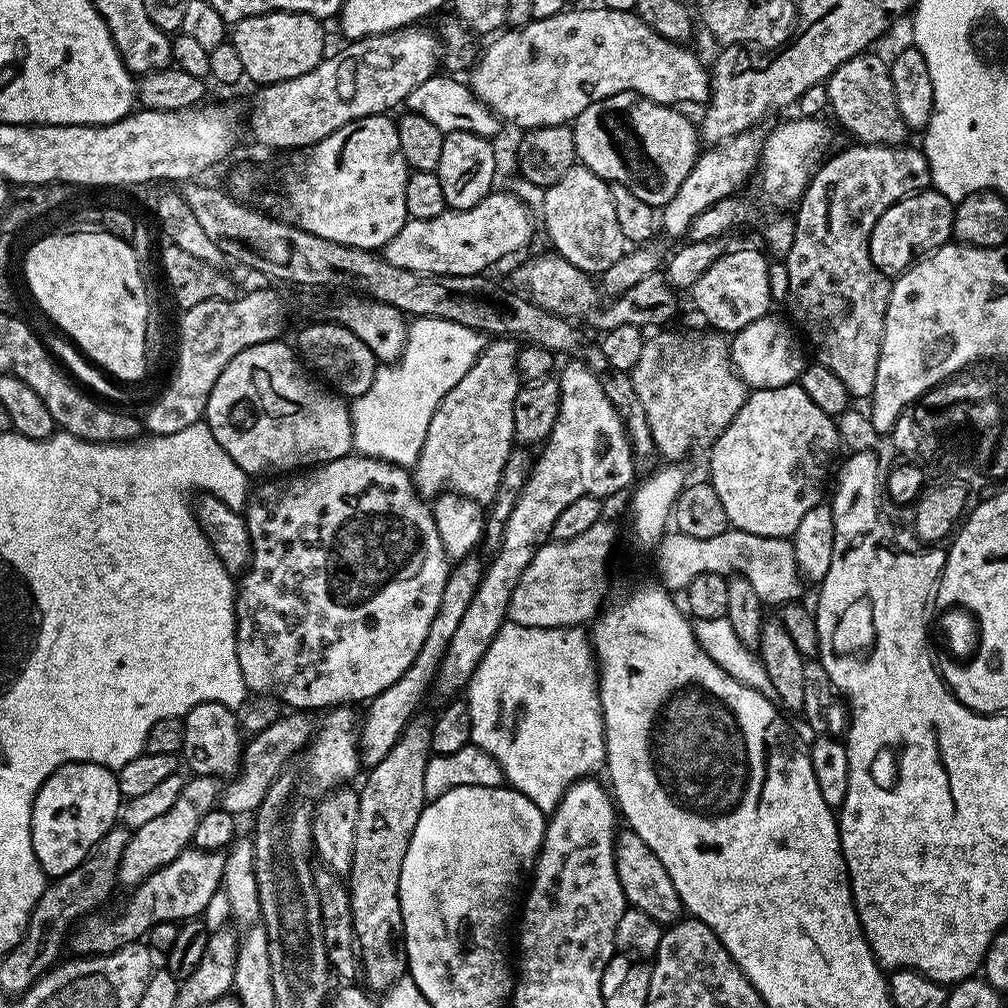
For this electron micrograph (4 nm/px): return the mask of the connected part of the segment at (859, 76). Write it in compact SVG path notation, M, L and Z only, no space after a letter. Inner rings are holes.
M861 54L842 62L828 75L828 108L836 115L836 120L849 132L853 141L861 144L890 144L900 146L910 136L906 122L902 122L902 114L898 114L898 102L894 98L894 82L888 73L889 65L886 60L873 54Z

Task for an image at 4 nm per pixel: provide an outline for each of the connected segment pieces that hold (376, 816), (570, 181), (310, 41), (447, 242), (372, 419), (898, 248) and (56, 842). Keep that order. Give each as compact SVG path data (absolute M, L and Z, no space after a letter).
M427 723L408 724L396 745L390 750L390 754L386 754L382 762L371 765L369 772L372 773L365 778L364 785L358 788L360 798L358 830L354 838L354 862L352 869L348 871L346 885L350 898L350 910L354 914L356 944L360 948L362 980L365 980L363 983L367 991L372 994L389 992L408 971L408 955L402 946L404 923L400 905L400 875L402 862L406 858L406 850L410 846L410 838L414 834L414 826L418 826L418 818L426 803L426 766L431 752L431 727Z
M576 163L573 168L566 170L554 186L544 189L544 202L542 205L544 211L544 228L548 231L548 240L553 244L555 255L566 258L578 270L589 274L603 274L618 258L626 254L629 247L628 239L622 234L622 229L618 227L618 217L614 211L614 198L612 189L608 181L604 180L598 174L594 174L583 164Z
M301 12L254 14L254 18L242 18L231 25L230 43L238 50L245 77L256 86L267 86L310 74L324 61L324 28L321 21Z
M493 190L470 210L445 210L438 218L409 219L382 249L391 266L423 273L426 276L479 276L491 264L520 252L532 240L529 205L511 191Z
M415 317L409 323L408 341L400 359L377 367L370 390L351 401L353 449L359 455L373 456L375 460L411 469L426 442L426 430L430 430L430 418L434 418L434 410L438 410L442 398L446 398L446 394L450 394L450 390L454 390L454 386L466 378L466 370L474 366L485 343L485 337L470 326L436 317Z
M935 190L914 192L906 199L898 201L874 226L870 234L870 258L874 266L889 278L911 268L917 260L929 252L952 240L952 209L953 201L947 200L942 193Z
M73 762L64 764L40 787L34 798L30 826L32 827L32 845L34 854L42 866L45 877L55 878L65 876L74 870L92 852L97 844L111 828L117 827L118 817L122 812L122 797L118 790L116 772L111 768L104 768L101 764L87 762Z

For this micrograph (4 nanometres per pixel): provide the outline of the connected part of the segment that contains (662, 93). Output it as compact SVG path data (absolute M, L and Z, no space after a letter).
M603 6L597 8L580 8L577 12L565 10L554 14L554 18L542 18L541 20L531 20L524 28L514 28L504 30L495 37L496 40L488 49L479 53L478 59L471 69L470 87L483 104L496 113L501 121L517 124L520 130L529 128L541 128L542 126L558 126L559 124L568 124L575 121L578 114L582 114L582 110L586 110L586 106L590 106L594 102L598 102L607 96L613 96L619 92L636 92L640 96L645 96L653 100L655 104L666 104L669 106L685 106L684 104L700 104L703 105L710 96L710 72L694 53L684 44L676 44L673 40L662 38L662 34L658 34L654 30L650 30L650 26L646 26L646 22L642 22L635 11L623 12L622 10L610 10Z

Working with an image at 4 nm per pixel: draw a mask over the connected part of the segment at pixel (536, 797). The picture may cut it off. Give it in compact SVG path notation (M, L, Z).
M511 622L500 625L500 629L494 634L486 654L478 662L474 674L468 679L466 699L470 710L470 726L472 727L472 744L480 748L504 771L505 781L517 792L521 792L538 810L546 814L552 813L558 806L561 796L575 780L591 777L596 771L603 769L606 764L606 746L604 745L604 715L600 709L600 686L598 683L598 665L594 655L594 649L589 636L583 627L571 628L531 628L530 626L518 626Z

